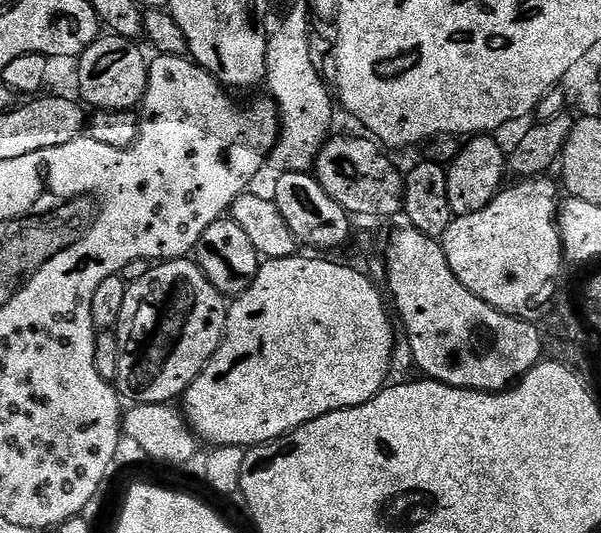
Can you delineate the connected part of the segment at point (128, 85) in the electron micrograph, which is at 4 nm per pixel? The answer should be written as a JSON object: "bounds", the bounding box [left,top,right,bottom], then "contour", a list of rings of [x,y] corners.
{"bounds":[79,33,150,111],"contour":[[[106,33],[80,56],[79,93],[83,104],[99,111],[133,111],[141,104],[148,89],[150,63],[138,46],[135,40]]]}

